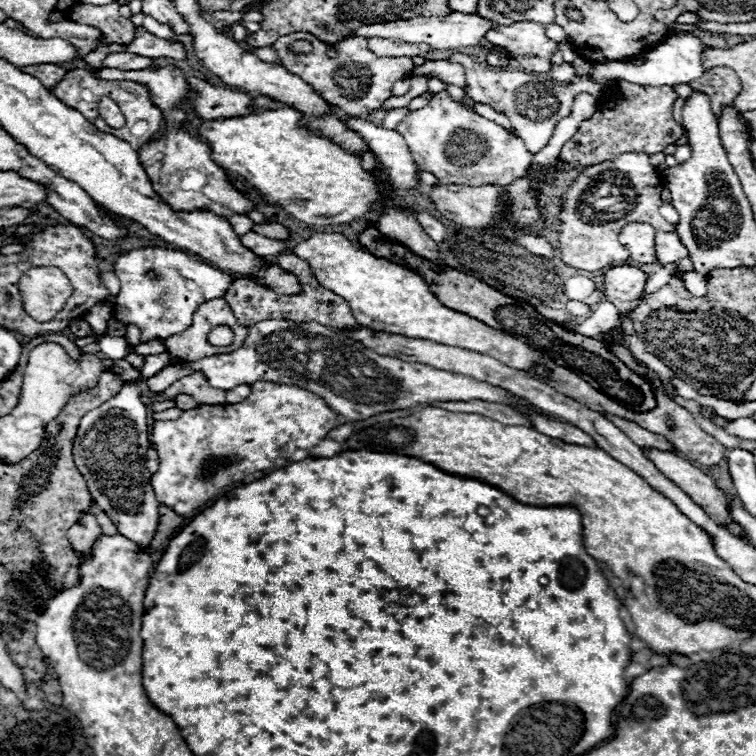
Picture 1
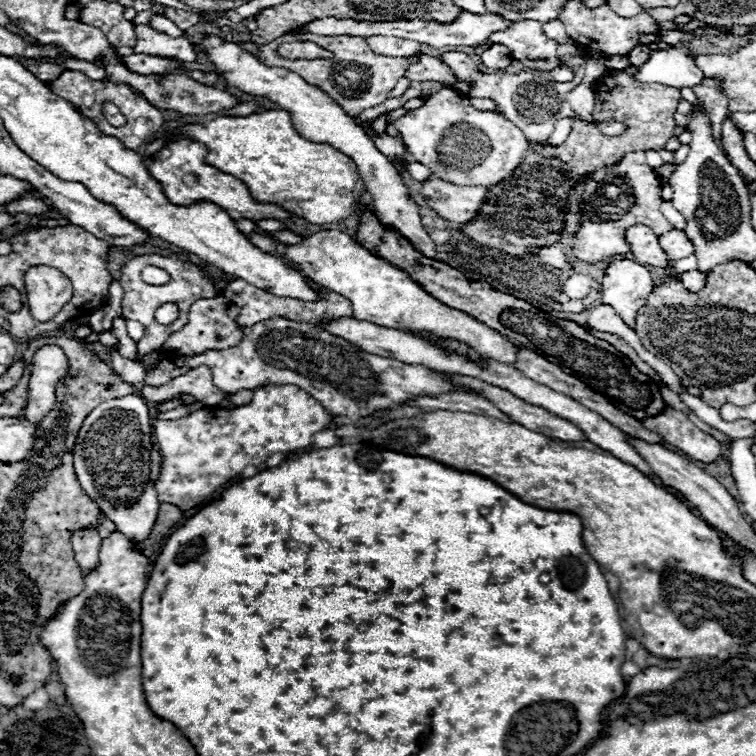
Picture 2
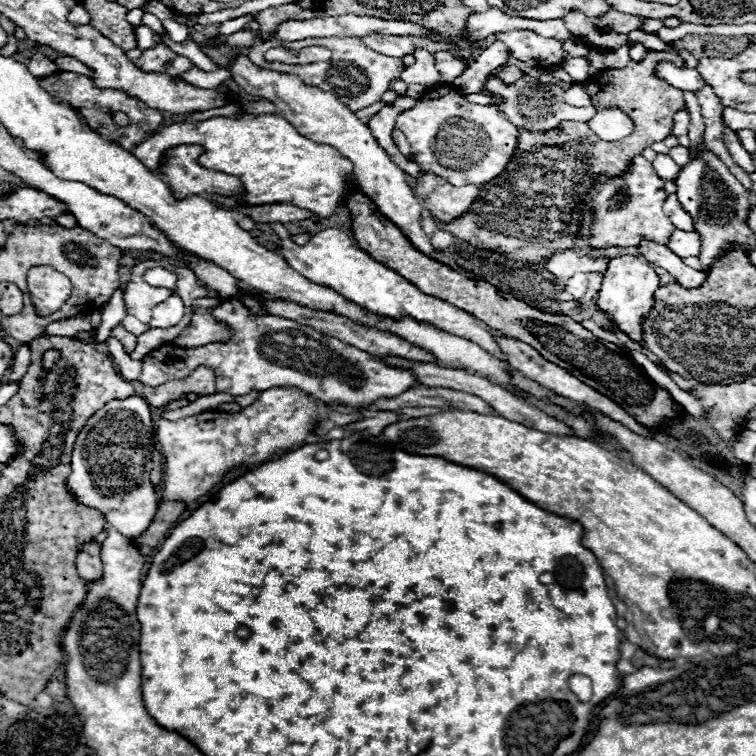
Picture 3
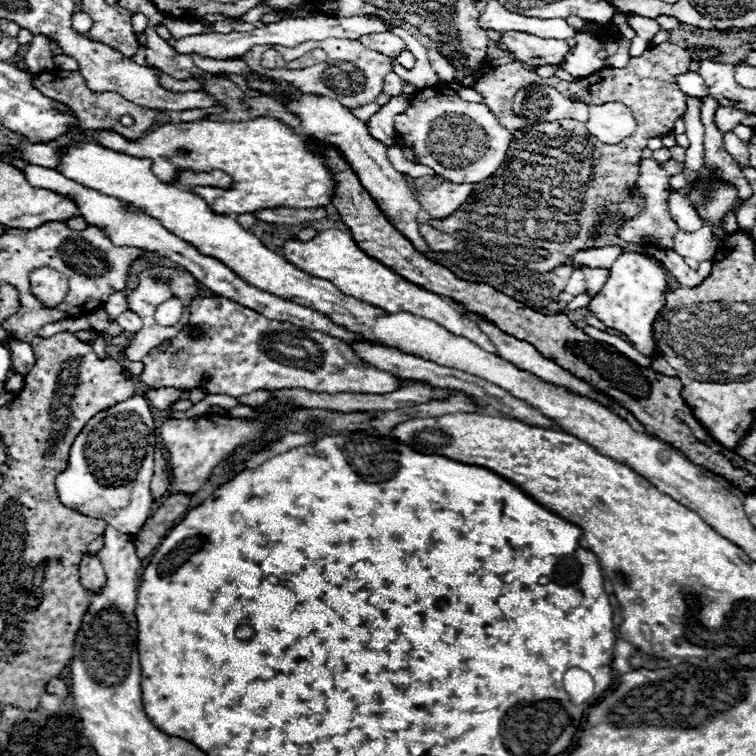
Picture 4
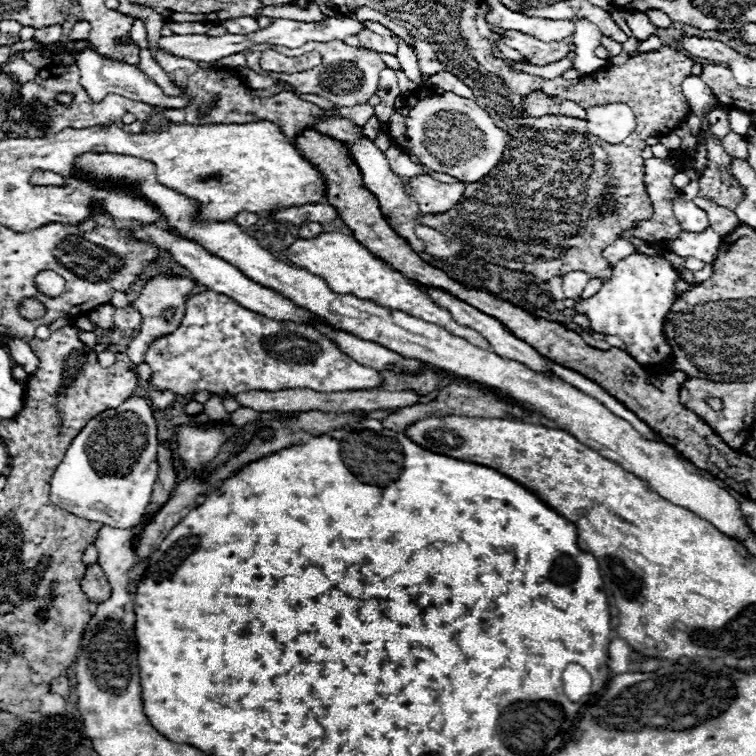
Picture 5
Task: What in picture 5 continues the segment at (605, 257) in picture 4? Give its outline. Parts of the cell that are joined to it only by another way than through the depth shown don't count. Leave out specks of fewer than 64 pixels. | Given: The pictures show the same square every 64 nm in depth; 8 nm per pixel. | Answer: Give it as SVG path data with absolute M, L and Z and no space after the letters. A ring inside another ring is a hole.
M620 238L620 240L616 240L614 244L610 244L610 246L604 250L604 256L608 258L610 264L616 264L618 260L622 260L624 256L628 256L628 254L632 254L632 252L636 252L636 246L634 246L630 240Z

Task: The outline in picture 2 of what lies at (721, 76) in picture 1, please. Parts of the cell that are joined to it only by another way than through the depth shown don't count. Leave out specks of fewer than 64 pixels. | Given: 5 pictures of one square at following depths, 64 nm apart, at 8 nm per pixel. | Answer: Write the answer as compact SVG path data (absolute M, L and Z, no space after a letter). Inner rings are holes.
M704 78L702 84L694 86L692 88L696 98L700 100L706 116L708 116L708 122L710 122L710 128L712 128L712 136L714 140L720 144L720 136L722 136L722 124L728 116L728 100L724 98L722 92L718 92L718 86L712 78Z

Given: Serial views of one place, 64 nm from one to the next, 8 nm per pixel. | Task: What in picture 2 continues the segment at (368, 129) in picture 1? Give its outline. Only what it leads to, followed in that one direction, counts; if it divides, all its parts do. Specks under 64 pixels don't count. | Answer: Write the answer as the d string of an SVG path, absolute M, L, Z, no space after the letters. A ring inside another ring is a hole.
M370 132L370 136L372 136L372 140L376 142L376 148L384 154L384 156L388 156L390 160L394 160L396 156L400 156L400 158L406 158L406 152L404 152L404 146L396 140L396 138L392 138L390 134L384 134L384 136L374 136L372 132Z

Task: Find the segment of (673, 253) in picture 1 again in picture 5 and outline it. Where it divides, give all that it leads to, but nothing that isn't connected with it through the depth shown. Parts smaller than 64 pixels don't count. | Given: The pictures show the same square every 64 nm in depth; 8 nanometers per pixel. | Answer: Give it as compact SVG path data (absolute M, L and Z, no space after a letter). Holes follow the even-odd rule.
M708 228L704 232L680 232L678 238L672 242L670 252L676 252L680 258L698 258L702 262L714 262L718 246L720 246L720 236Z

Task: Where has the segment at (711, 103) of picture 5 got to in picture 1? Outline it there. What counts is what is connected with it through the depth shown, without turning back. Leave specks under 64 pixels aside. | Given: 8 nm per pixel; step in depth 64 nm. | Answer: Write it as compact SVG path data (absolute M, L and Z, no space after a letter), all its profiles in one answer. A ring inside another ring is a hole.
M676 34L666 42L658 44L656 48L652 48L652 52L648 52L646 62L640 66L634 66L630 62L608 62L608 64L598 64L594 70L590 70L590 76L594 76L594 82L598 84L612 84L614 80L628 80L644 86L690 84L690 80L696 80L704 74L704 68L700 64L700 54L702 54L700 38L692 34Z

